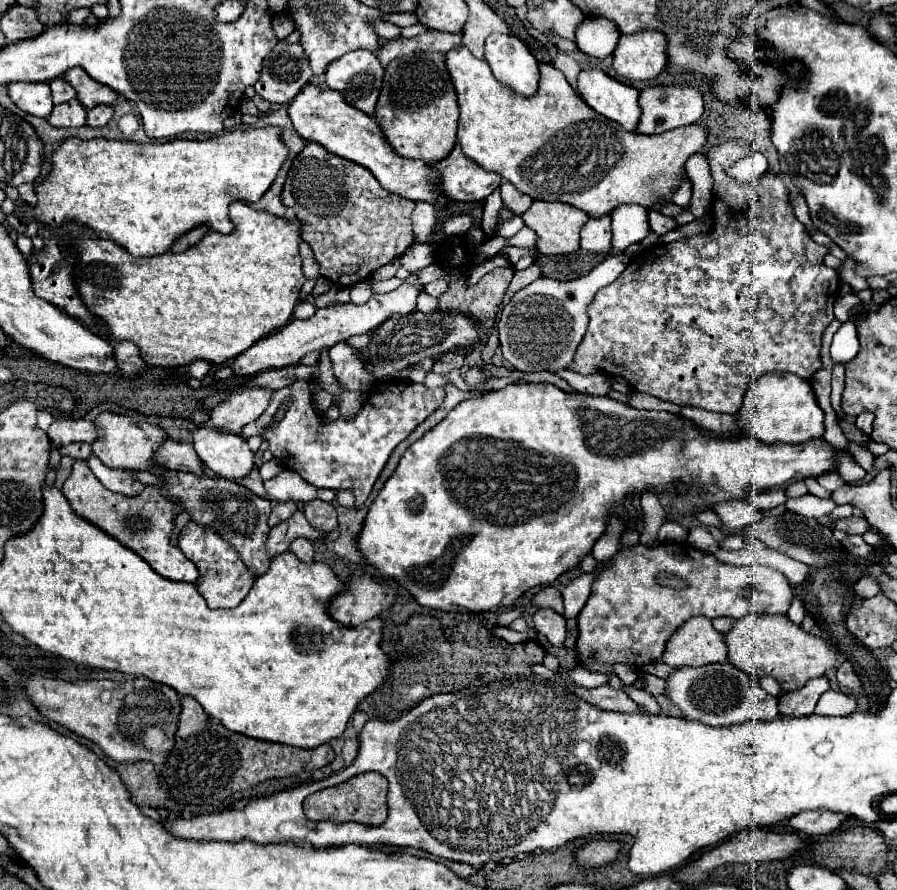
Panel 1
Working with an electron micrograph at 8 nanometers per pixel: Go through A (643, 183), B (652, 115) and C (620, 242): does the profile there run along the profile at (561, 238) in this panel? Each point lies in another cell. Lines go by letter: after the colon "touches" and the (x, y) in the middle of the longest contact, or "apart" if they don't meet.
A: touches (565, 203)
B: apart
C: apart

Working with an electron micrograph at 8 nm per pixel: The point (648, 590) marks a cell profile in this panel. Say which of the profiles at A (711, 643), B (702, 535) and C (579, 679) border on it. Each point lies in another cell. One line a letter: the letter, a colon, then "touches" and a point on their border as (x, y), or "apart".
A: touches (679, 628)
B: touches (699, 549)
C: touches (593, 671)

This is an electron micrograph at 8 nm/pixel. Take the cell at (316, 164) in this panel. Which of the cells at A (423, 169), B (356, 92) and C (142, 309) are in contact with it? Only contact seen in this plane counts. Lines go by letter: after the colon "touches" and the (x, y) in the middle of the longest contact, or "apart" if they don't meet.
A: touches (363, 167)
B: apart
C: touches (300, 224)

